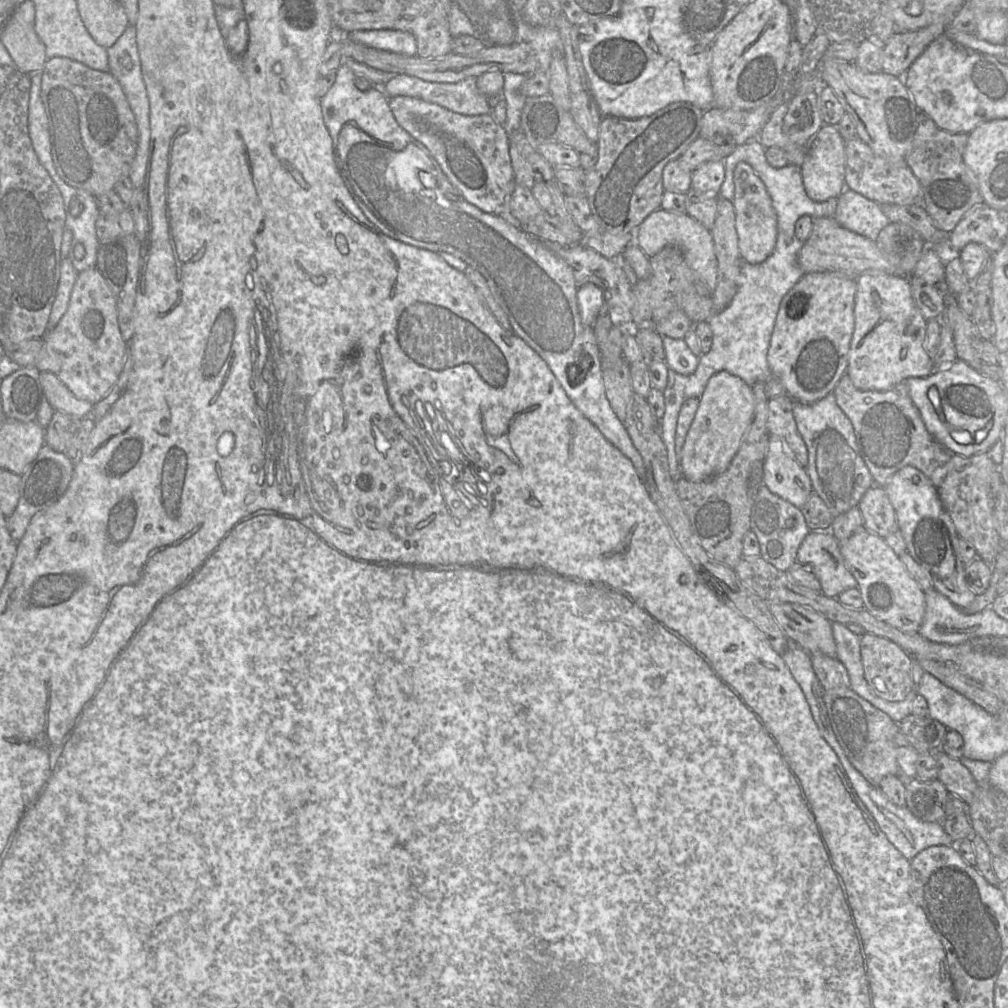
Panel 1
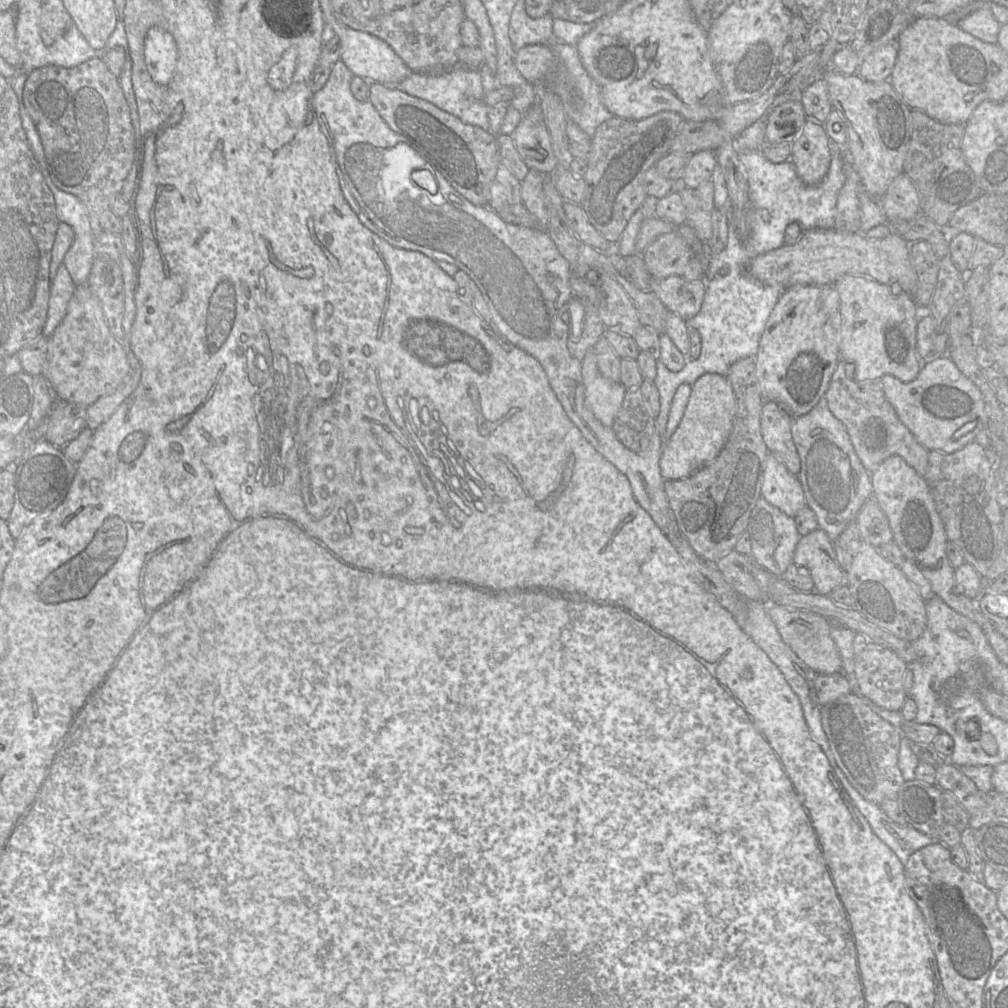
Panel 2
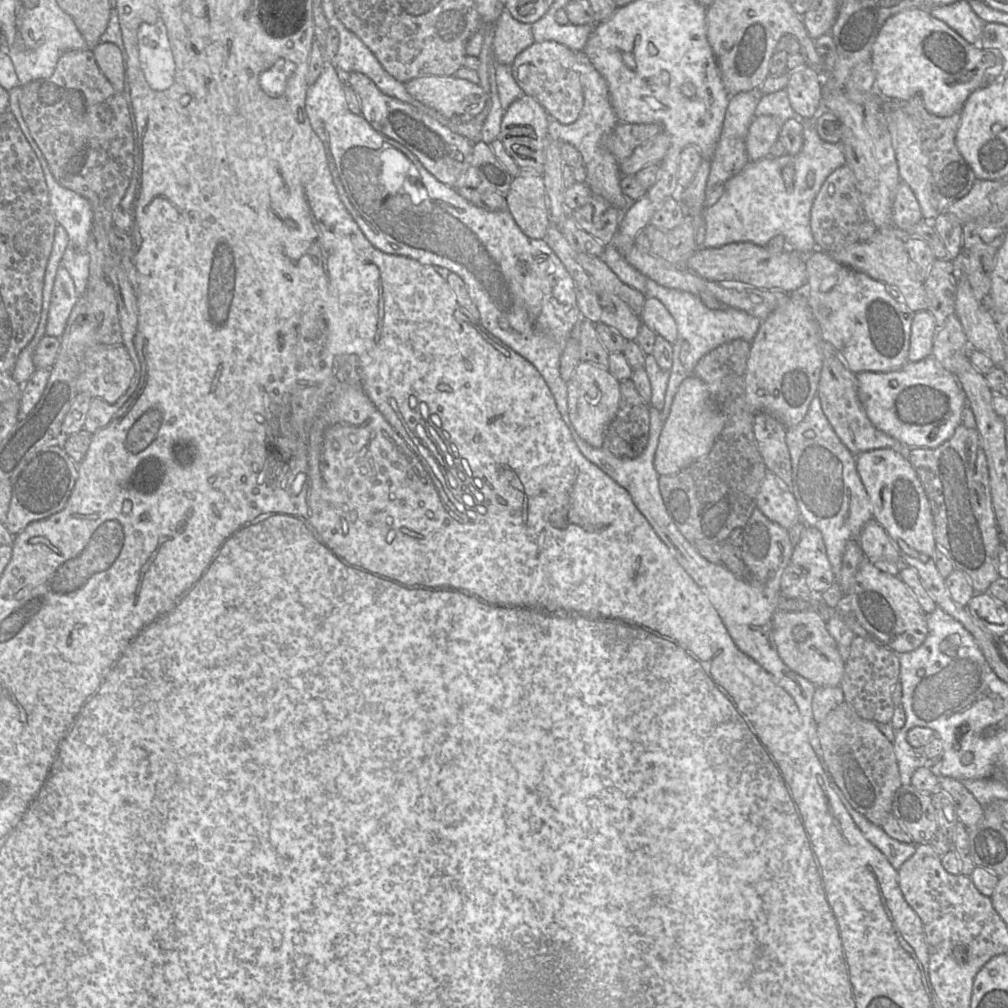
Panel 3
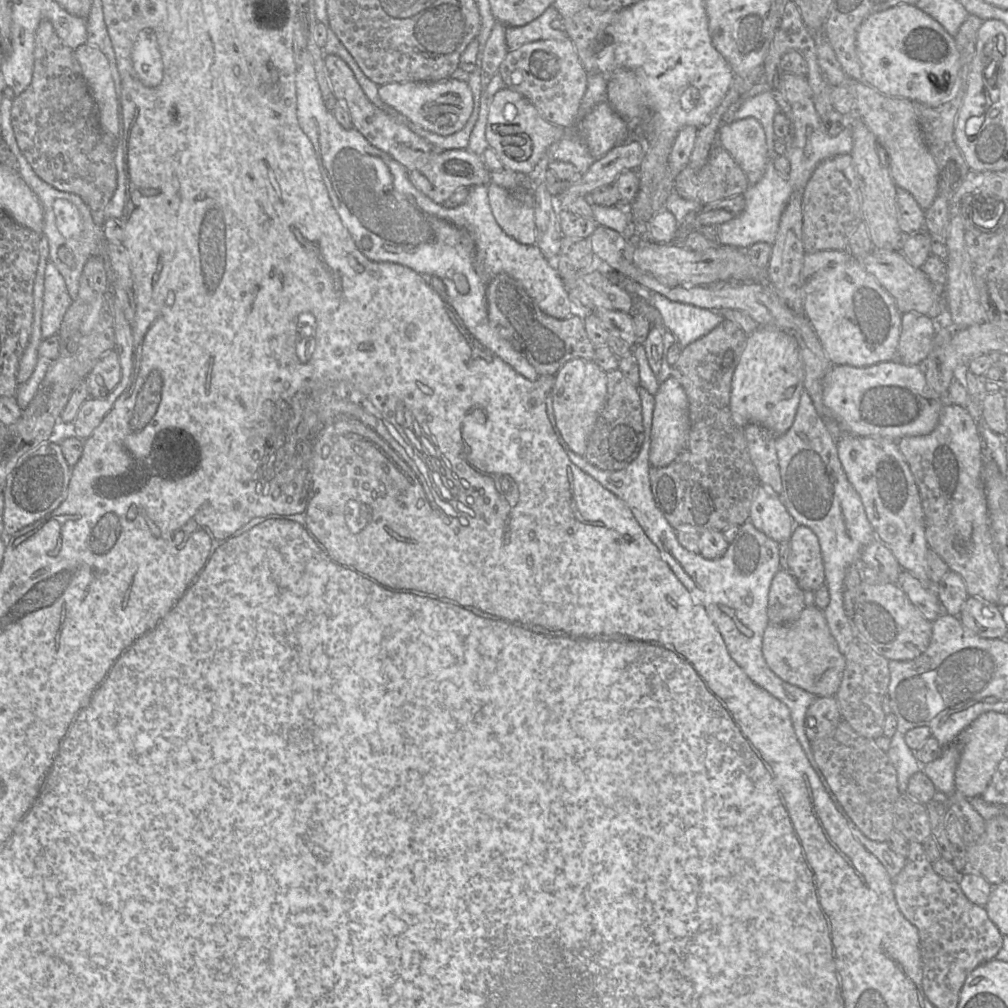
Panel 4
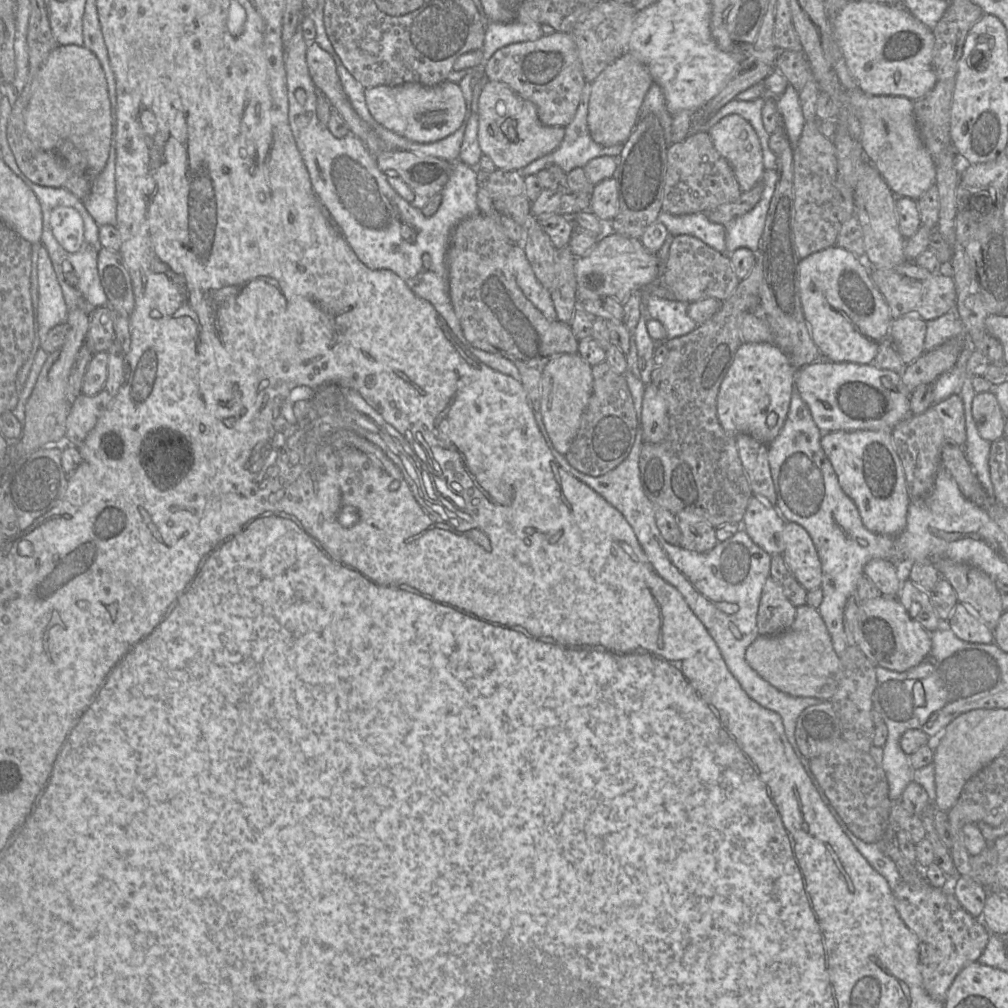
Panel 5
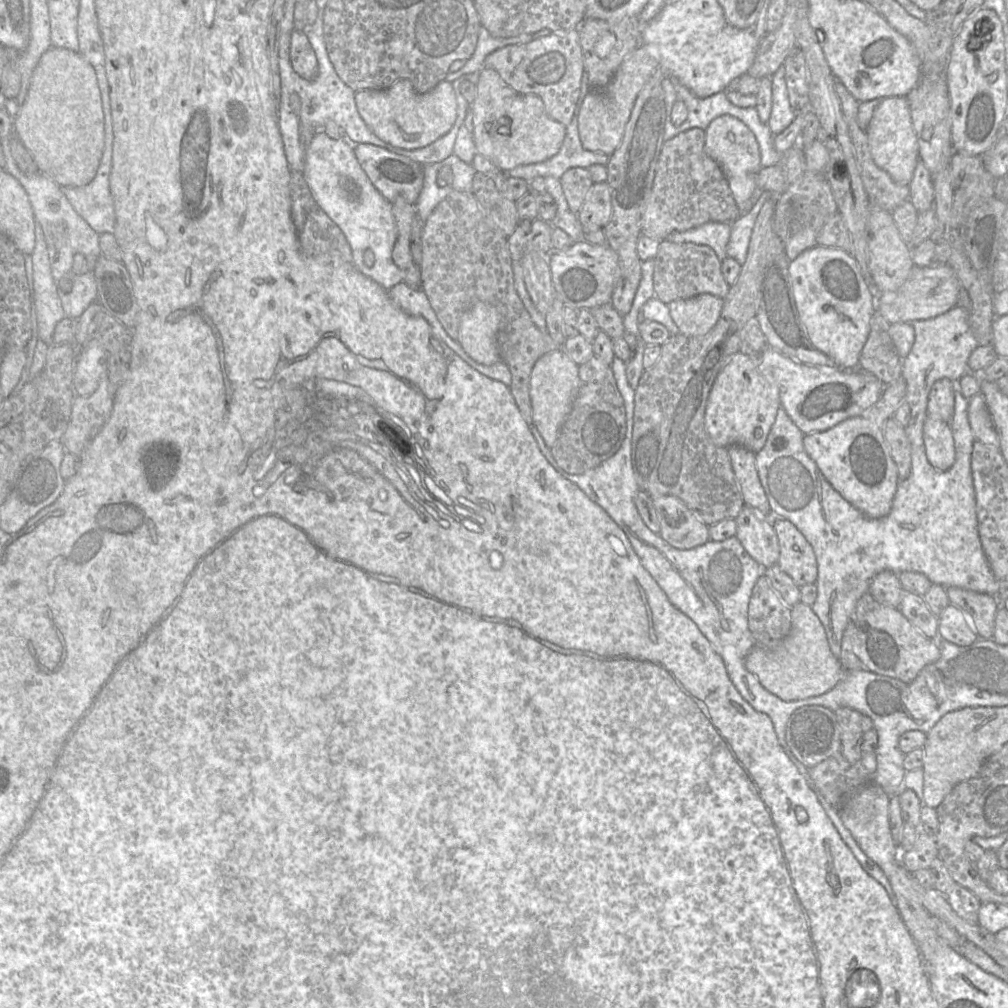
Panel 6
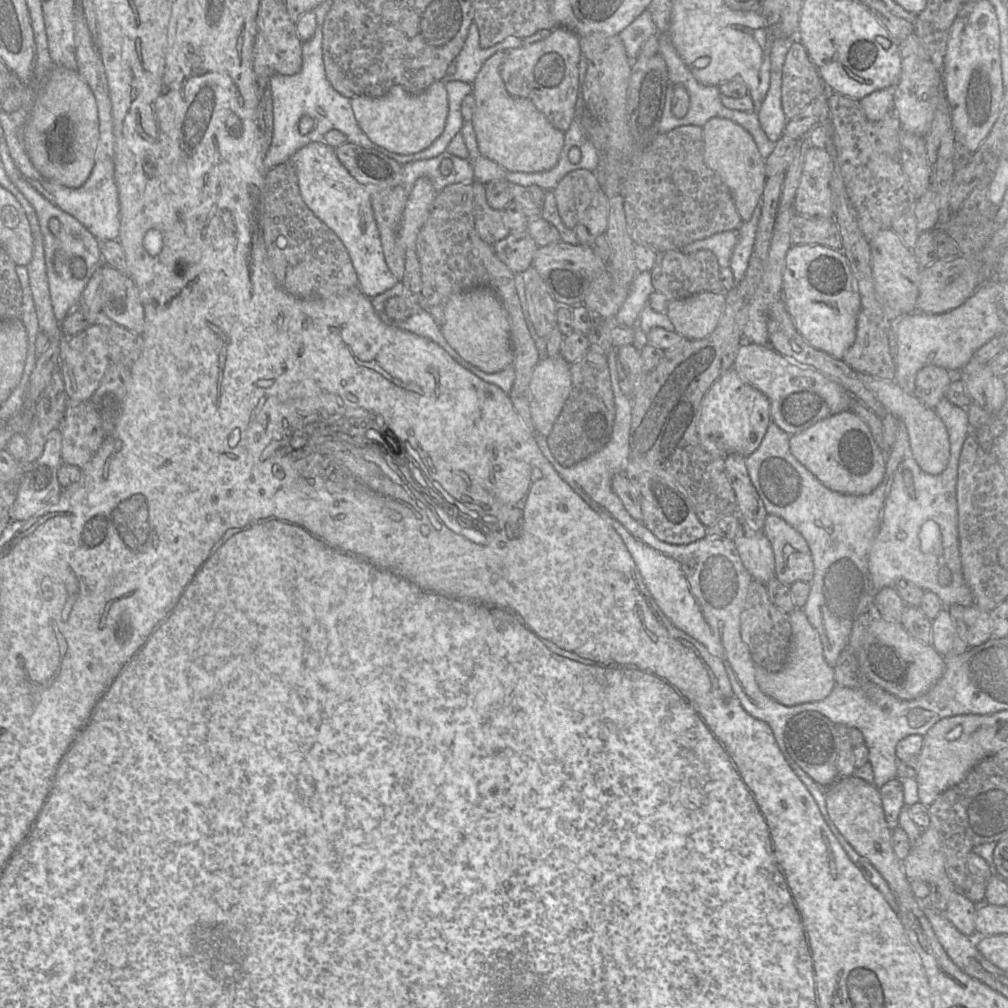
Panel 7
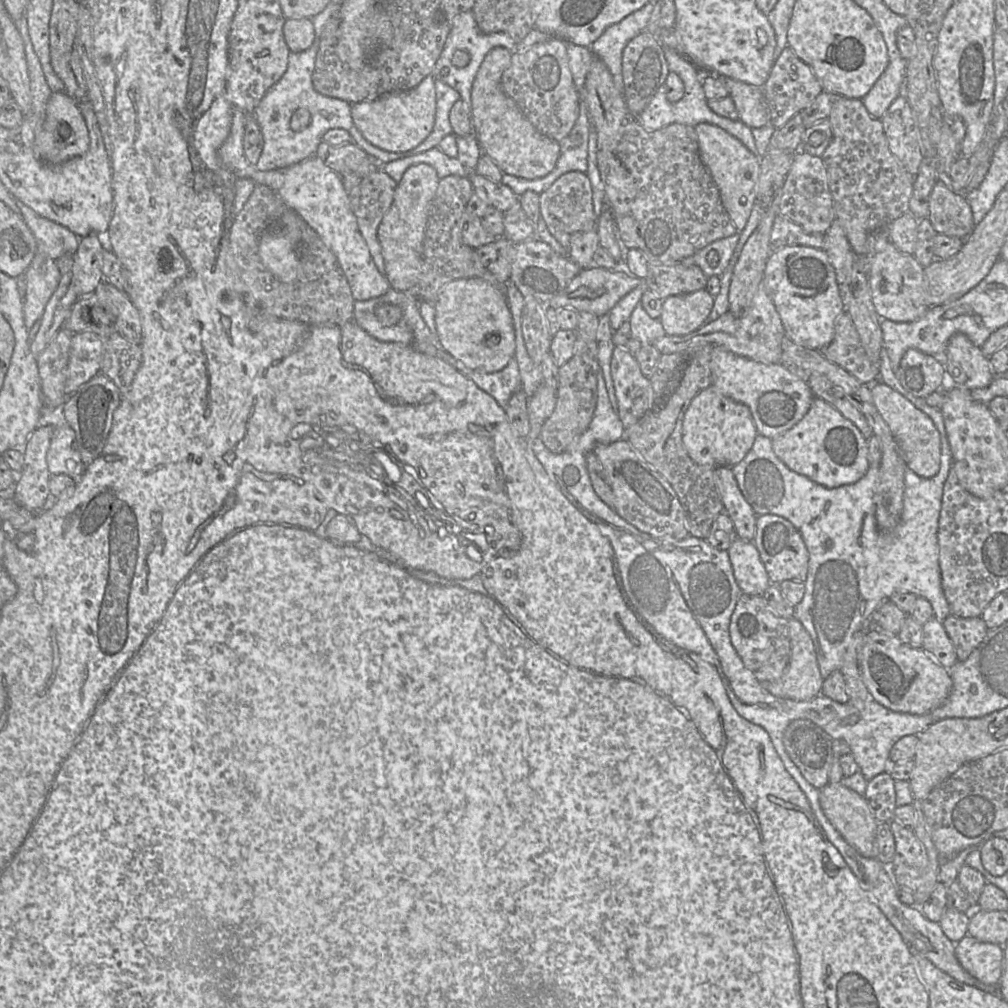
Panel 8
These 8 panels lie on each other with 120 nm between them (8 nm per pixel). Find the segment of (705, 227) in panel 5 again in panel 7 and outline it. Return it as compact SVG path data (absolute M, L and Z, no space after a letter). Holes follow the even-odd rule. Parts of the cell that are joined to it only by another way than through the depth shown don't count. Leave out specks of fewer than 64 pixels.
M727 230L713 234L707 238L696 240L680 249L690 254L698 250L710 250L717 258L719 267L728 267L732 251L738 240L738 230Z

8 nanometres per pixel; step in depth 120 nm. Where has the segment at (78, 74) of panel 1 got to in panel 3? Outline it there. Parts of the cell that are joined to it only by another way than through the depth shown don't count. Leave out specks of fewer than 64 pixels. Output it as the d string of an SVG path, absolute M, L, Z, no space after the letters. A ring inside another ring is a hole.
M90 49L64 52L50 77L21 86L19 107L31 136L40 148L55 180L62 187L86 198L92 207L93 220L88 238L89 288L90 285L96 285L106 279L104 264L112 250L109 242L109 231L113 226L112 215L119 207L133 175L135 138L130 108L122 93L116 91L101 72Z

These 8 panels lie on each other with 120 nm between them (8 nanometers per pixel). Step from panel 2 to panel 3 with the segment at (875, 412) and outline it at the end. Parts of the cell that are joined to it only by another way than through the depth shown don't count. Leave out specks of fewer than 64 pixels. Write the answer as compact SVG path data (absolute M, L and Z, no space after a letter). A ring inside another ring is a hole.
M823 340L822 353L823 365L816 396L819 397L822 410L841 442L854 456L875 449L889 448L908 459L911 448L877 429L869 420L858 397L856 376L848 370L845 361L841 358L837 350Z

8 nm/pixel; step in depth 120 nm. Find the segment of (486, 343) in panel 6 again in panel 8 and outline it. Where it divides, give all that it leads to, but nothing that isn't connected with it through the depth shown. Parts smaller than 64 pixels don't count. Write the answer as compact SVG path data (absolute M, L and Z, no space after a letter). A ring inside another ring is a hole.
M480 278L447 283L435 301L435 326L443 349L466 367L492 373L502 370L515 356L515 329L505 295Z

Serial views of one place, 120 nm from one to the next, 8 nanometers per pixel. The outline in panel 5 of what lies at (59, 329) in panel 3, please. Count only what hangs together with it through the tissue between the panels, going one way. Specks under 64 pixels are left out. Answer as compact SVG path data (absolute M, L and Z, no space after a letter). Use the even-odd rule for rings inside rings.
M44 245L41 246L38 252L37 271L39 287L38 332L40 341L44 342L52 328L65 322L68 308Z

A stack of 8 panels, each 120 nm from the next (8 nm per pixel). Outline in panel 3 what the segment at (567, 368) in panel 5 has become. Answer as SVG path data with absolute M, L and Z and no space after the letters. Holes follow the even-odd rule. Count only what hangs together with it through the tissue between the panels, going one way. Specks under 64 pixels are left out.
M581 361L567 381L569 420L578 436L594 448L602 447L606 430L615 418L620 402L620 381L608 369Z

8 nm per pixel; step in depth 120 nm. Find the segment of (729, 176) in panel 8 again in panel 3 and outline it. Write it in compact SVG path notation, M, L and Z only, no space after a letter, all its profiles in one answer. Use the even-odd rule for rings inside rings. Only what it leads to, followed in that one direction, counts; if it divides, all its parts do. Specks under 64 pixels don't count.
M756 116L746 137L746 150L750 161L769 156L774 143L779 139L781 127L772 116Z

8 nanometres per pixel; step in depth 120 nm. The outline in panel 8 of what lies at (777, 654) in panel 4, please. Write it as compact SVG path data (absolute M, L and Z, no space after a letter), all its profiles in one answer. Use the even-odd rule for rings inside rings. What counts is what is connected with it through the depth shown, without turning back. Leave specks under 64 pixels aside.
M796 618L789 621L790 661L784 674L775 681L764 682L771 694L792 700L811 700L821 694L824 678L817 662L813 641Z

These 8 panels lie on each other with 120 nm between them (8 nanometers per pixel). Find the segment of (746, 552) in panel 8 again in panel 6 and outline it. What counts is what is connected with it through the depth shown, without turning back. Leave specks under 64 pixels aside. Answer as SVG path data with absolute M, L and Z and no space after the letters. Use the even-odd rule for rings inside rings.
M744 506L737 518L736 537L746 552L764 569L778 563L780 547L773 524Z

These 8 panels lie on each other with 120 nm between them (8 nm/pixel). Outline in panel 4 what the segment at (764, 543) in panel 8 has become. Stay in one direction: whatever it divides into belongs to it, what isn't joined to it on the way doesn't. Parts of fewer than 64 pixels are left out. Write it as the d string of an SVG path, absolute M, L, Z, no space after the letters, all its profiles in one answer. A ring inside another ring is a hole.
M796 525L789 542L788 571L804 591L815 592L825 585L825 568L817 536L810 528Z

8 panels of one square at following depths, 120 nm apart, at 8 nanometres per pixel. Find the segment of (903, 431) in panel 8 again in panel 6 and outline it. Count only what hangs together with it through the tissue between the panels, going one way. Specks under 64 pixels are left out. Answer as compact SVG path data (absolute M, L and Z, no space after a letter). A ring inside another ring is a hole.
M927 415L922 437L930 465L939 471L948 470L955 461L955 446L950 426L938 418Z

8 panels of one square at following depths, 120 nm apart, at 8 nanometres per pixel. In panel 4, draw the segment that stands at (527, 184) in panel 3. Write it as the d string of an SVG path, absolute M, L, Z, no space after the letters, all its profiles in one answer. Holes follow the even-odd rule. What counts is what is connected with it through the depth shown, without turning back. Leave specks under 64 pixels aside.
M493 183L487 185L487 191L492 214L502 230L523 245L534 245L537 232L533 192L511 194Z

